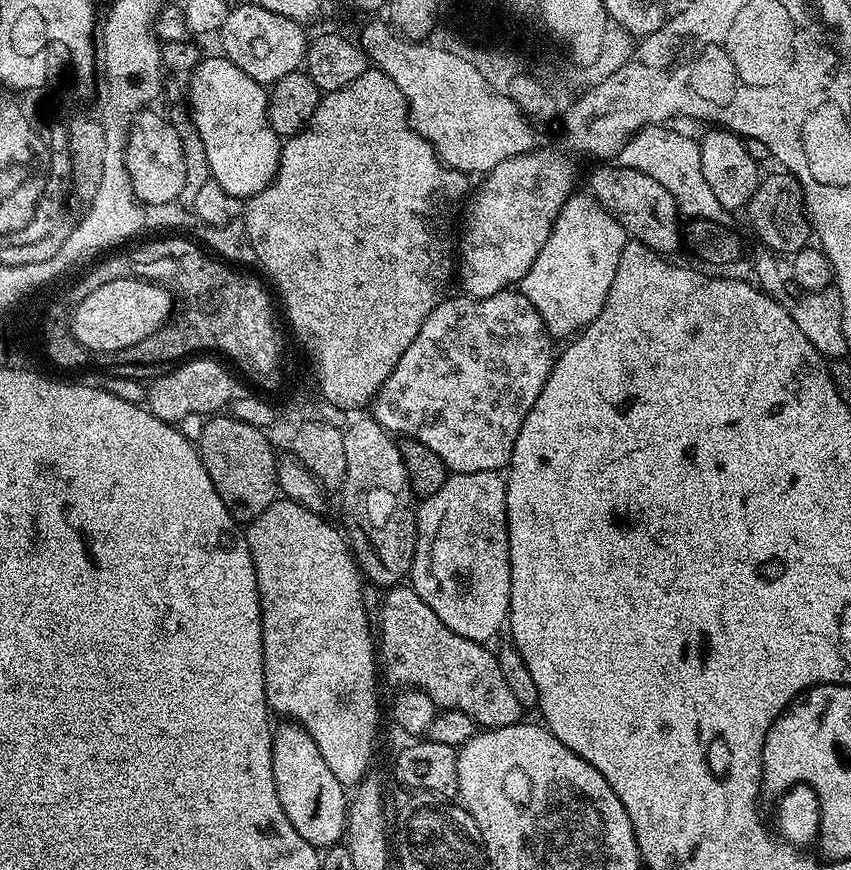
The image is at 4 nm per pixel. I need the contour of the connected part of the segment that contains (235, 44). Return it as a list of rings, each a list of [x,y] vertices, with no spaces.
[[[247,2],[229,11],[225,24],[219,30],[218,39],[223,55],[227,56],[238,70],[250,74],[254,82],[271,86],[286,74],[297,71],[304,63],[304,54],[308,50],[309,41],[304,40],[305,25],[299,20],[291,20],[274,10],[266,10],[262,6],[250,6]]]

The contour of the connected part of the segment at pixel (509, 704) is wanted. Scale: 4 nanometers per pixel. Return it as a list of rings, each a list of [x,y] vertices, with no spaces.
[[[393,586],[383,593],[384,601],[380,604],[380,628],[378,624],[378,656],[382,661],[382,676],[392,684],[411,686],[417,692],[424,692],[441,709],[453,708],[462,710],[462,714],[470,714],[481,729],[501,728],[521,723],[525,708],[514,698],[513,691],[506,686],[497,660],[497,653],[491,652],[488,646],[474,642],[470,638],[462,638],[462,634],[454,634],[426,602],[410,586]]]

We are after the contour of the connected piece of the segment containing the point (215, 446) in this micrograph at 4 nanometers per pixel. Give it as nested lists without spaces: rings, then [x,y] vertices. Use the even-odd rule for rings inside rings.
[[[216,414],[212,420],[200,432],[200,444],[198,440],[198,451],[200,461],[210,476],[210,482],[214,484],[214,490],[222,498],[222,502],[228,507],[228,513],[237,522],[250,522],[262,514],[278,498],[277,465],[278,456],[272,453],[272,444],[267,440],[265,429],[255,428],[253,425],[240,421],[230,414]]]

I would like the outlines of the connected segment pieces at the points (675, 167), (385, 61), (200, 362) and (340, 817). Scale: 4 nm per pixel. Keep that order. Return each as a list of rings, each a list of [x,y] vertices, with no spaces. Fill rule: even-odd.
[[[645,125],[633,133],[617,152],[617,165],[621,168],[637,169],[660,182],[671,192],[671,197],[683,217],[714,221],[724,227],[731,227],[733,213],[722,206],[703,177],[699,141],[671,128],[667,125]]]
[[[383,23],[365,26],[362,39],[364,53],[375,67],[390,77],[398,90],[402,90],[408,103],[408,119],[412,122],[412,129],[434,149],[443,164],[465,174],[487,174],[494,166],[537,147],[529,118],[510,98],[498,94],[470,62],[443,50],[431,49],[424,42],[405,38],[391,23]]]
[[[188,358],[179,366],[173,367],[169,376],[160,376],[156,381],[147,385],[146,407],[148,413],[162,422],[176,426],[187,416],[195,412],[217,413],[220,408],[233,399],[233,373],[223,368],[216,358]],[[232,375],[232,376],[231,376]]]
[[[284,722],[275,729],[272,738],[272,761],[274,762],[274,786],[278,790],[278,802],[282,802],[282,810],[286,818],[290,818],[290,826],[306,838],[317,850],[331,848],[333,844],[339,844],[345,839],[348,827],[348,802],[346,786],[334,778],[334,773],[330,766],[326,766],[326,758],[318,751],[318,746],[314,746],[314,738],[305,728],[301,728],[295,722]]]

